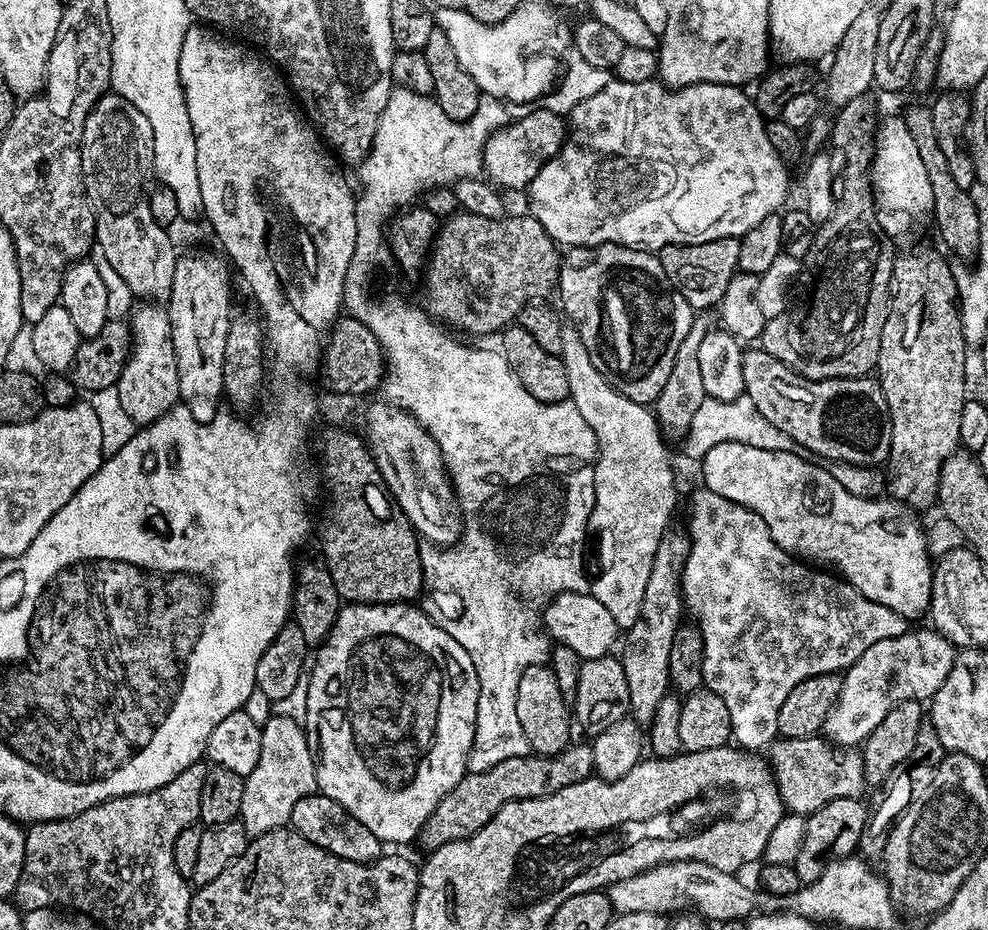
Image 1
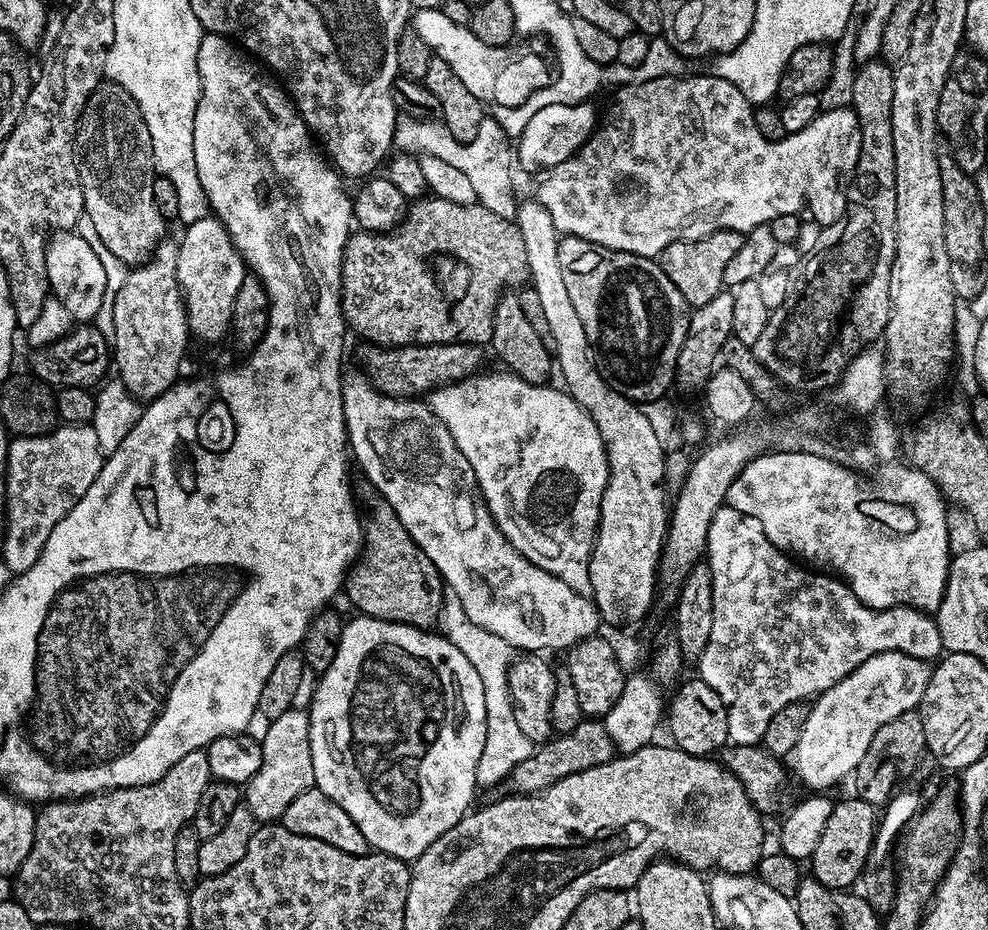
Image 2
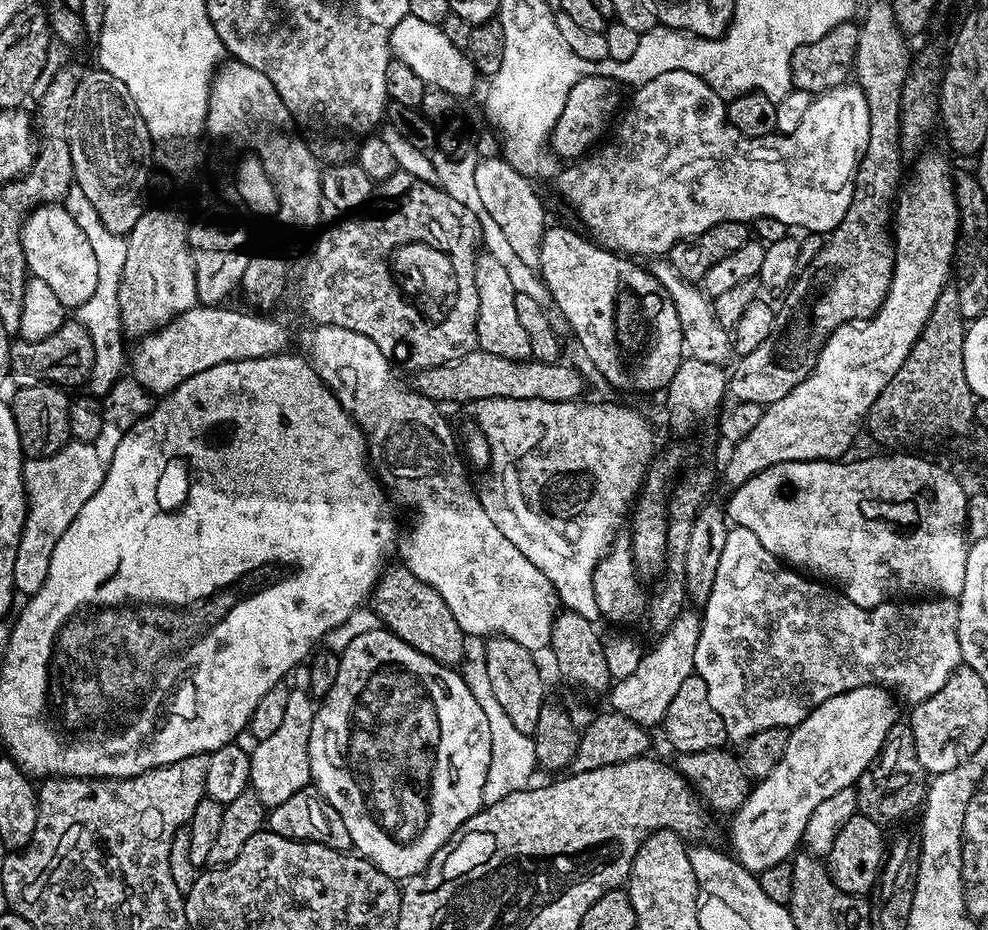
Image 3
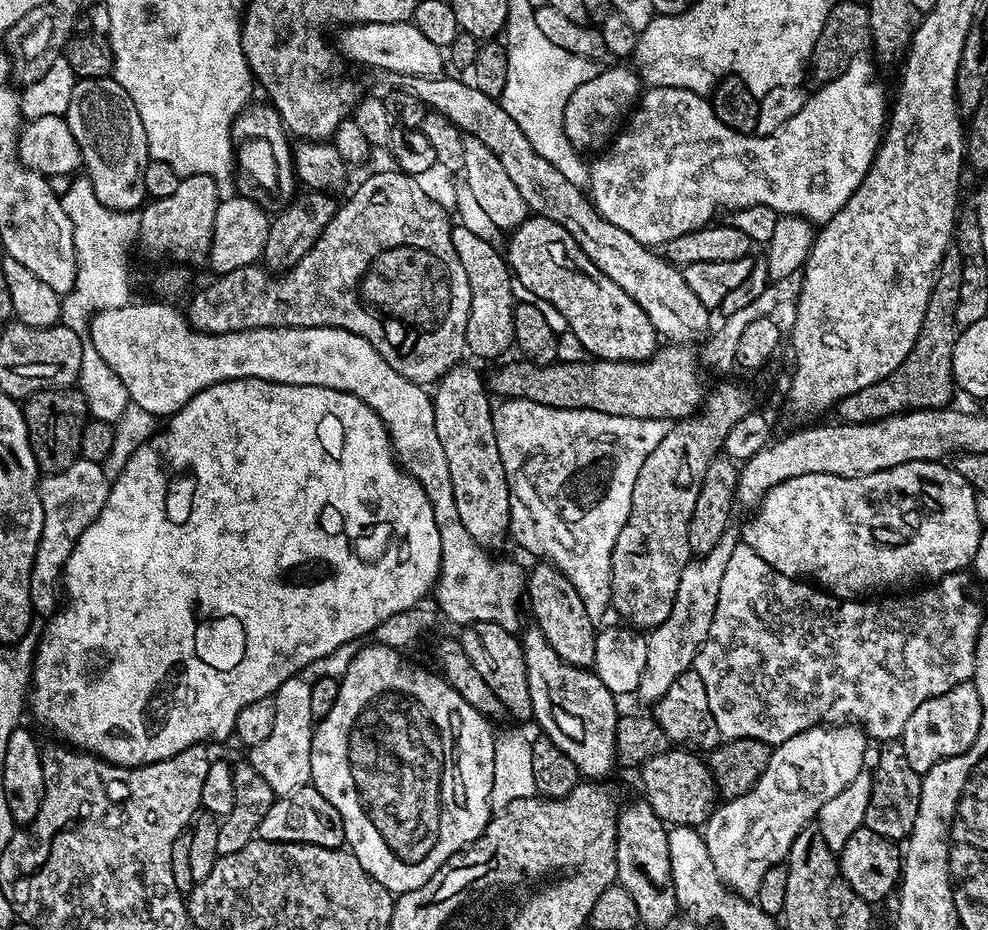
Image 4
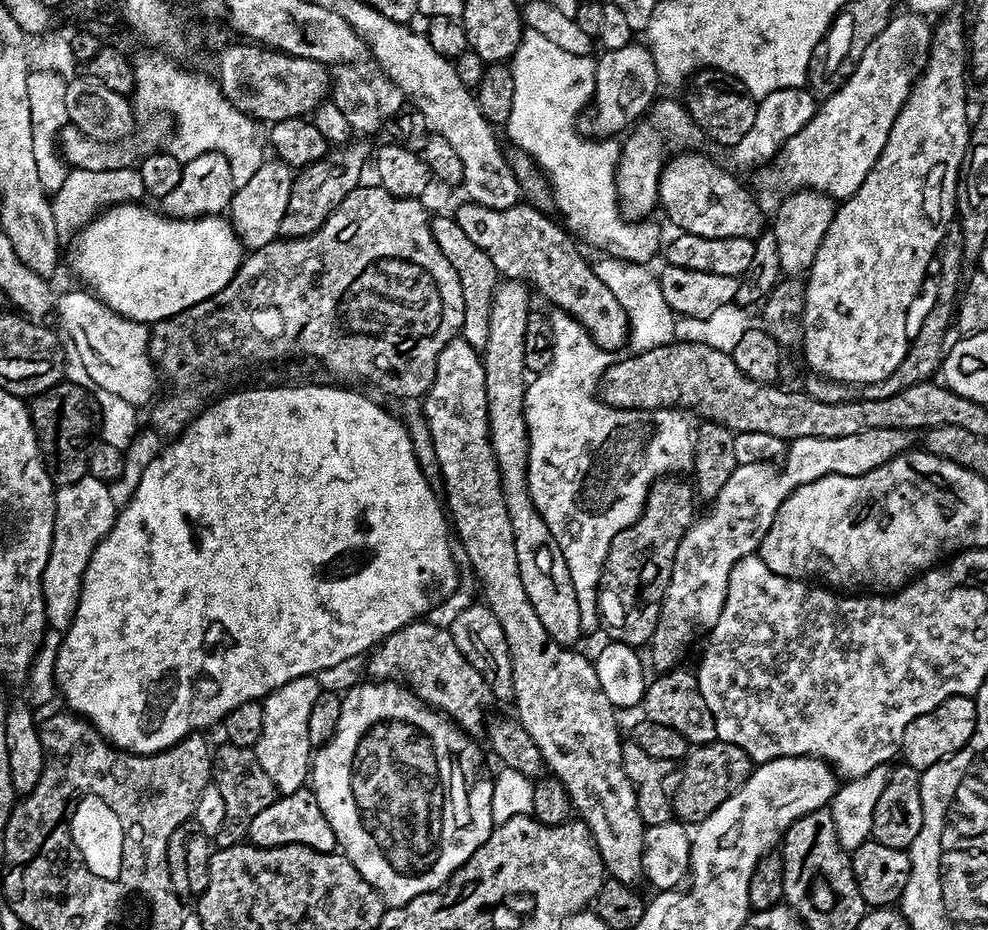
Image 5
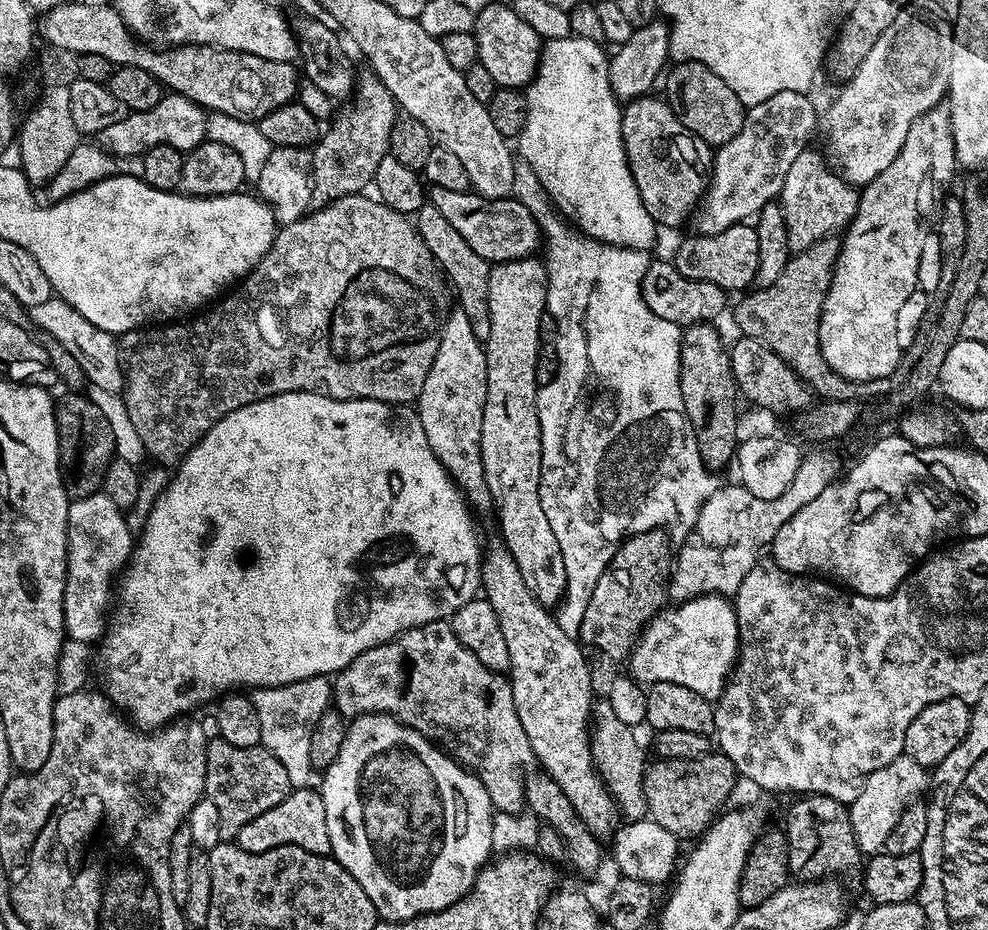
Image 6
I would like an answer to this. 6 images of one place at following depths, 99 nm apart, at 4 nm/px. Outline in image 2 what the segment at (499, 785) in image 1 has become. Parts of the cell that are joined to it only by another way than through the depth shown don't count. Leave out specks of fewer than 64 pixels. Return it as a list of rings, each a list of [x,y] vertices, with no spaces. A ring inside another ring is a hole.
[[[585,718],[574,730],[557,735],[547,744],[537,747],[526,762],[520,762],[509,774],[506,784],[513,793],[535,794],[544,792],[550,786],[562,782],[562,778],[570,778],[570,774],[578,774],[582,770],[590,770],[590,766],[602,766],[617,755],[614,742],[606,732],[603,719]]]

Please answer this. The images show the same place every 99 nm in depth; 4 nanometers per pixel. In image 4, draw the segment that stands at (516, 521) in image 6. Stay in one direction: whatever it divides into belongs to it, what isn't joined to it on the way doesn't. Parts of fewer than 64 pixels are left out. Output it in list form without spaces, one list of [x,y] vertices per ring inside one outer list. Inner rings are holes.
[[[551,562],[536,564],[526,576],[526,604],[532,607],[535,627],[542,630],[546,642],[562,658],[562,662],[570,662],[570,666],[591,669],[596,662],[597,625],[586,614],[586,606],[582,606],[582,598],[578,590]]]

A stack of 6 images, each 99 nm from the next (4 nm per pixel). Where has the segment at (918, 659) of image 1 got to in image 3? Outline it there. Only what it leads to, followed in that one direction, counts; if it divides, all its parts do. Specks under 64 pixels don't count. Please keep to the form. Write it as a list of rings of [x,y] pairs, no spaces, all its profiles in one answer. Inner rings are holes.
[[[863,684],[826,698],[826,702],[791,729],[778,766],[749,791],[744,805],[731,817],[731,851],[742,867],[758,874],[766,866],[788,860],[797,851],[795,848],[801,847],[806,822],[810,822],[814,809],[826,798],[838,794],[838,790],[853,787],[879,756],[884,739],[898,722],[895,703],[889,689]]]

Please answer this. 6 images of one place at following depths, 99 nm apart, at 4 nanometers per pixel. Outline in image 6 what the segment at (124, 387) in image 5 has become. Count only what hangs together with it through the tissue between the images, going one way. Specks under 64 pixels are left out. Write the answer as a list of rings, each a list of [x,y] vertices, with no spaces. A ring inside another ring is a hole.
[[[53,298],[34,306],[30,309],[30,316],[42,331],[49,332],[56,339],[53,341],[57,345],[65,348],[70,354],[74,354],[74,358],[78,358],[85,377],[91,383],[93,380],[101,393],[119,393],[123,389],[125,379],[122,357],[117,337],[113,333],[98,330],[98,326],[86,322],[86,318],[82,318],[82,314],[78,314],[78,310],[74,310],[59,298]]]

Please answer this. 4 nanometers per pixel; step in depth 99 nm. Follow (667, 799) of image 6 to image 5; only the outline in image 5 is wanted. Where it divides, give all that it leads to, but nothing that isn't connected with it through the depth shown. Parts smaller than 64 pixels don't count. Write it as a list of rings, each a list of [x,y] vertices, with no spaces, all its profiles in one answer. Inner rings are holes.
[[[715,739],[711,744],[693,747],[683,761],[680,781],[676,792],[671,793],[672,811],[677,821],[688,826],[701,824],[730,794],[734,794],[748,780],[754,767],[754,761],[738,746],[725,740]]]

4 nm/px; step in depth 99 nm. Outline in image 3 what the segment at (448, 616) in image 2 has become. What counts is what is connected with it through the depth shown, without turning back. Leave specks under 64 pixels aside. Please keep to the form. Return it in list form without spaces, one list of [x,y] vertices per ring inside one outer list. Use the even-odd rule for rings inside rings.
[[[482,658],[465,659],[460,673],[467,686],[470,687],[470,692],[474,700],[478,702],[478,706],[482,706],[486,714],[486,722],[490,722],[490,770],[486,770],[486,786],[482,786],[482,798],[485,805],[502,802],[502,798],[515,792],[523,792],[533,783],[532,771],[537,771],[538,768],[534,754],[534,742],[532,736],[522,734],[522,730],[518,730],[514,722],[510,722],[506,710],[498,706],[498,698],[494,698],[490,676],[486,674],[486,666]]]

